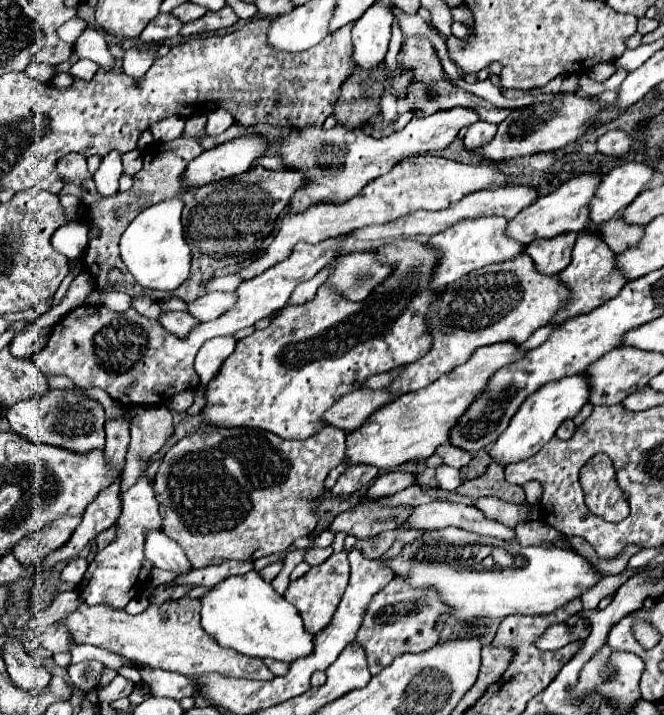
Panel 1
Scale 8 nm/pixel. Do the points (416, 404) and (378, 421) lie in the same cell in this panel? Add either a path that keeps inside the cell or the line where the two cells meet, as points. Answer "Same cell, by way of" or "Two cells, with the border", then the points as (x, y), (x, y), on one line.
Same cell, by way of (399, 421)

